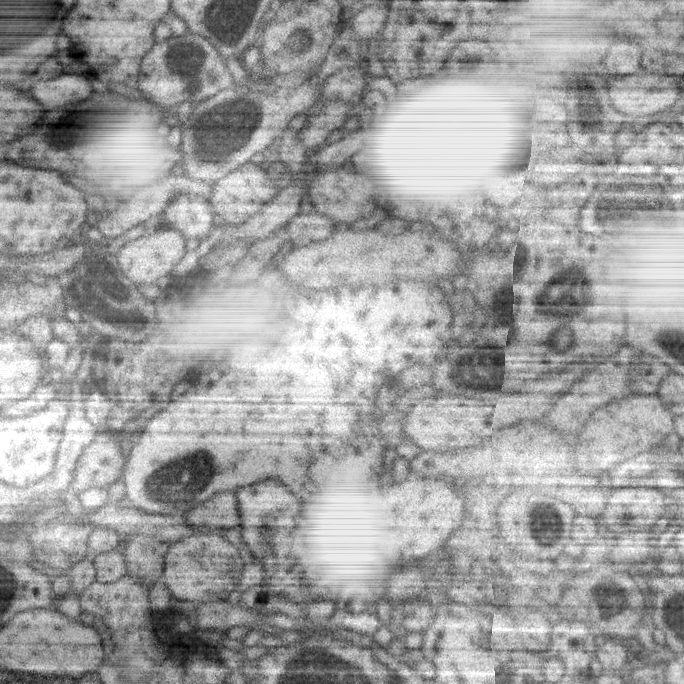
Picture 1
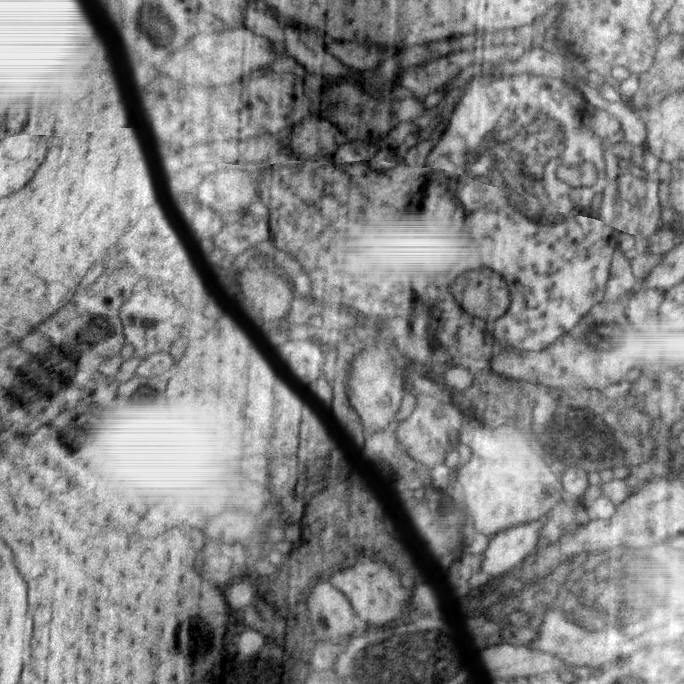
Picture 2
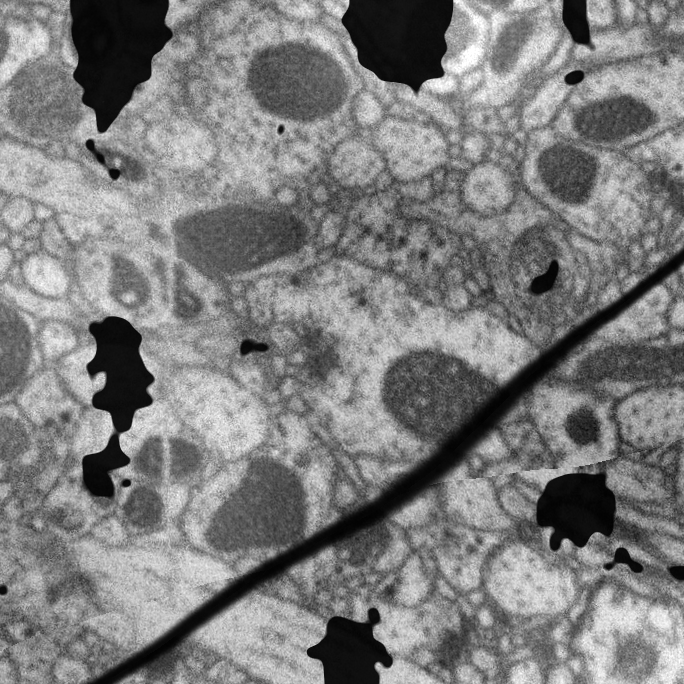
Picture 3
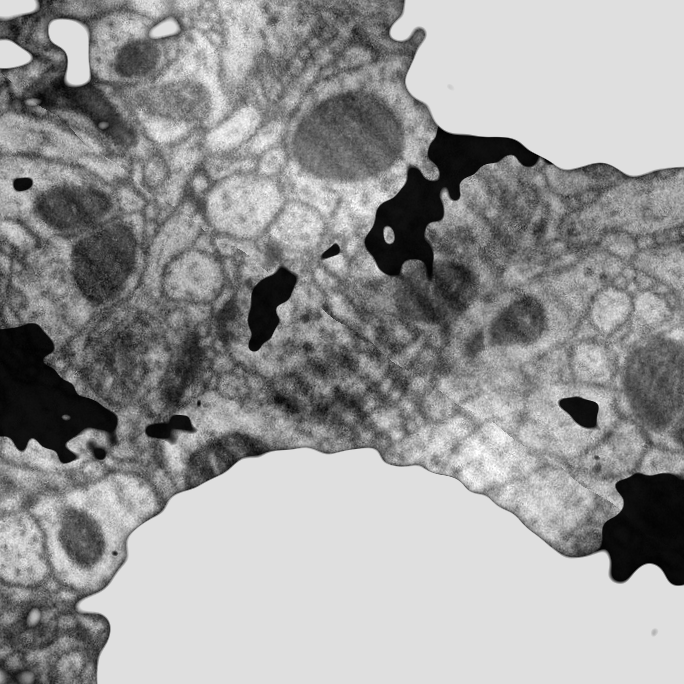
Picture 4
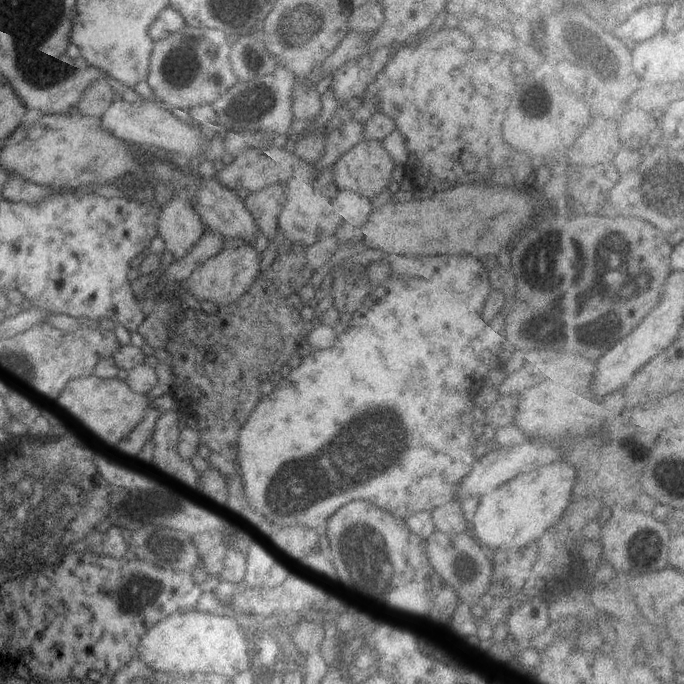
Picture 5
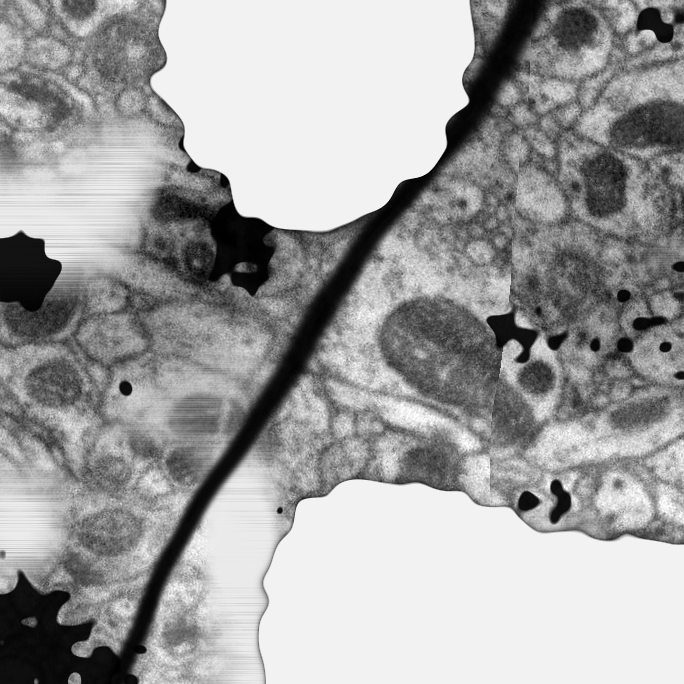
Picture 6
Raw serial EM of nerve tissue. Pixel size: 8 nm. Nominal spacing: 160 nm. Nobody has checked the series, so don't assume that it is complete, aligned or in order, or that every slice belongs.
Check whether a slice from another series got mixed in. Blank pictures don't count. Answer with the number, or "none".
2

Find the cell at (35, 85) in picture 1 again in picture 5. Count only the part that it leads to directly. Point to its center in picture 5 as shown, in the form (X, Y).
(139, 122)

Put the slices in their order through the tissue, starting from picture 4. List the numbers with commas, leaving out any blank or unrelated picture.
4, 3, 6, 5, 1

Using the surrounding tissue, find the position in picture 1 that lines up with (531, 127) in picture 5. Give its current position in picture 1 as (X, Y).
(508, 178)

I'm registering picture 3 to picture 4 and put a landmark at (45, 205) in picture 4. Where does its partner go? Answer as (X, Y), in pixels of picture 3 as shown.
(626, 116)

